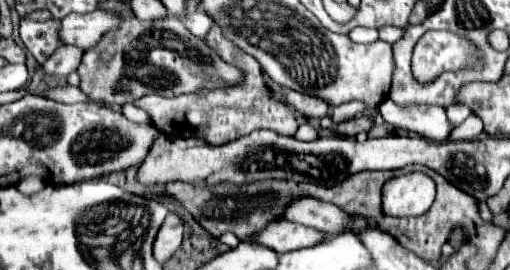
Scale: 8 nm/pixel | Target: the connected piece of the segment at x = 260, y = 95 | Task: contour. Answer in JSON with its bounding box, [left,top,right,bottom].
[135,27,299,145]

